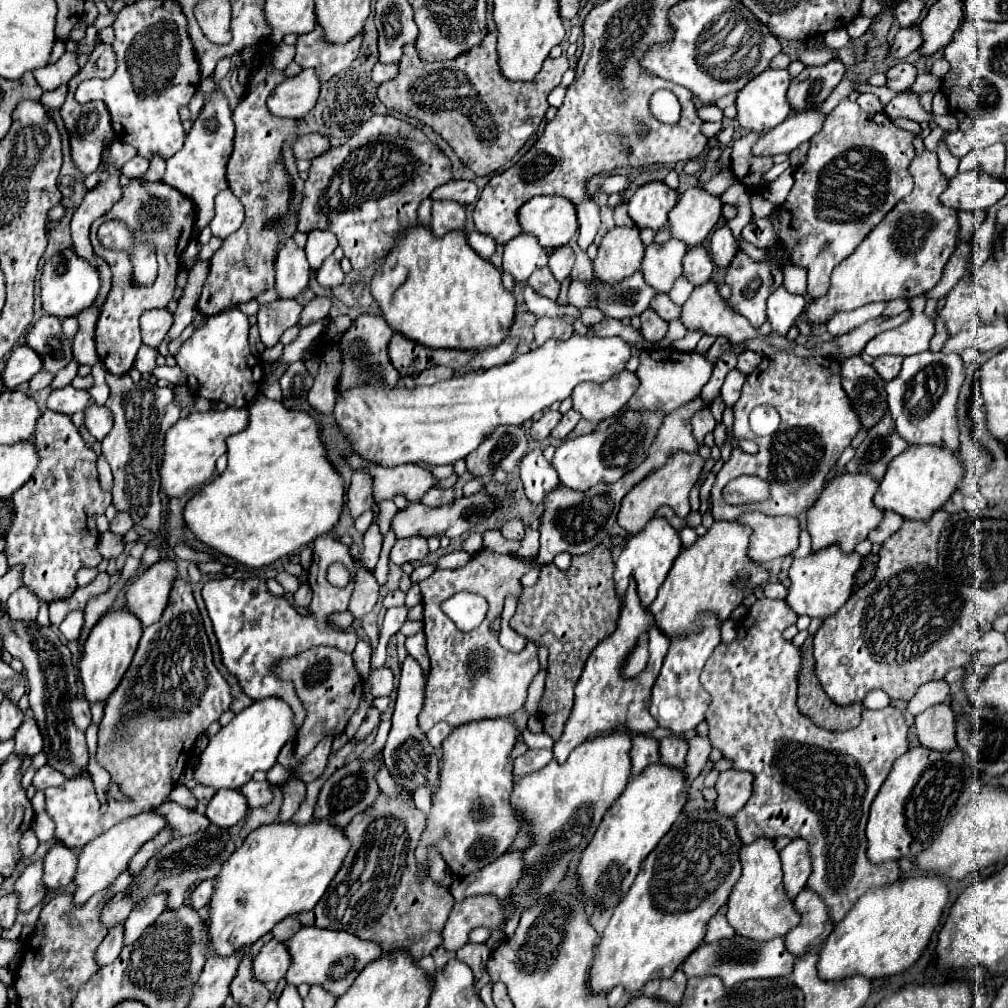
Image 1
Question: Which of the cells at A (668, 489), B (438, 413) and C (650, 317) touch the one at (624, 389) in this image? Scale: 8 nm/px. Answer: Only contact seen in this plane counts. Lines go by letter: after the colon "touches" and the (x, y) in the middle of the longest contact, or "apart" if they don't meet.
A: apart
B: touches (595, 382)
C: apart

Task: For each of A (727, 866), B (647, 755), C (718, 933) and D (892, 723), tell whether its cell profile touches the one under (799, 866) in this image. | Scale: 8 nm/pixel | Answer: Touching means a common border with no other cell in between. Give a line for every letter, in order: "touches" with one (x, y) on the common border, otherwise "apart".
A: apart
B: apart
C: apart
D: touches (809, 853)

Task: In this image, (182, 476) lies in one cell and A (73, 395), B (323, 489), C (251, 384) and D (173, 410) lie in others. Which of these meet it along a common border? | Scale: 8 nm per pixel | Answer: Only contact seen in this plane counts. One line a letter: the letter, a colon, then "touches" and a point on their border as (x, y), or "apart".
A: apart
B: touches (238, 432)
C: touches (238, 406)
D: touches (171, 426)

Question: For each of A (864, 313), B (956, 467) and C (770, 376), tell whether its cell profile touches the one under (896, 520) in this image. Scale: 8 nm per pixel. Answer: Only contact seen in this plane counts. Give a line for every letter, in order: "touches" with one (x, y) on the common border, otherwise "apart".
A: apart
B: touches (897, 513)
C: apart

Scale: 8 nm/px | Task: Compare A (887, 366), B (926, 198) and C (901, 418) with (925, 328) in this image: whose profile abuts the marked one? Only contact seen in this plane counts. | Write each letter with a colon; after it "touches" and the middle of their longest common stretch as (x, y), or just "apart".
A: touches (890, 354)
B: touches (915, 296)
C: touches (916, 353)

